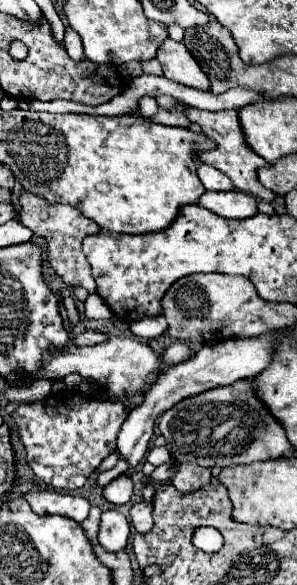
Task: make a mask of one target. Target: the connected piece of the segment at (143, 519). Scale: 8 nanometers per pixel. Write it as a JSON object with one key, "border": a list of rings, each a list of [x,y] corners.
{"border":[[[137,502],[131,508],[131,524],[137,532],[149,532],[153,528],[153,518],[151,518],[153,504],[151,502]]]}

